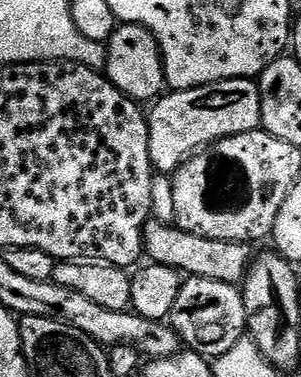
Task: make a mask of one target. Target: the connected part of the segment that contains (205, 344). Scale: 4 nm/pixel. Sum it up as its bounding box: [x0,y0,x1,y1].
[168,277,247,360]

